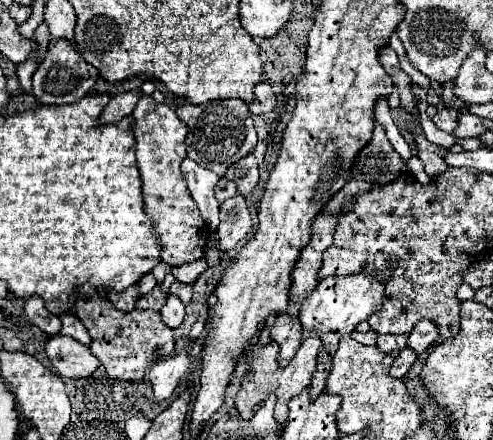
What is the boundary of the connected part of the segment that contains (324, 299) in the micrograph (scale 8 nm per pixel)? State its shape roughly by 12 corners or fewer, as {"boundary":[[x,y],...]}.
{"boundary":[[368,275],[326,277],[300,305],[322,341],[310,399],[324,391],[342,335],[382,307]]}

